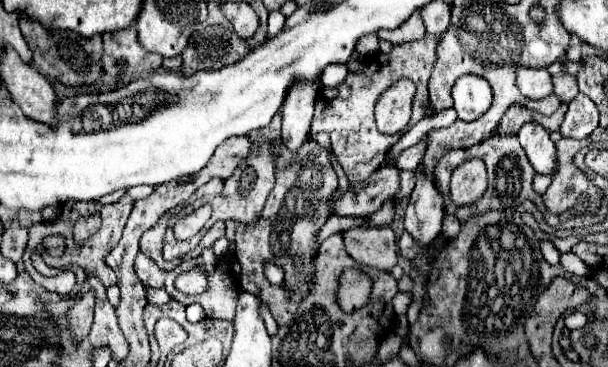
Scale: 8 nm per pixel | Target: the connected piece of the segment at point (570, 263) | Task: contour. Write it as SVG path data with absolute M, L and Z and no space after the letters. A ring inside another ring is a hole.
M572 251L561 255L560 265L568 274L580 277L587 277L590 275L590 267L584 264L584 262L582 262L582 260Z

